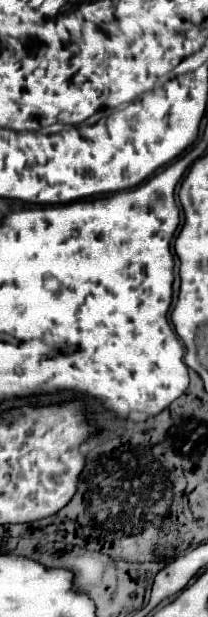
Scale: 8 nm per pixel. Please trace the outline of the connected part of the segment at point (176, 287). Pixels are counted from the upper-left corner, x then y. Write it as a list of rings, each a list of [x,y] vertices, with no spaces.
[[[176,234],[173,236],[172,238],[172,242],[171,242],[171,252],[173,254],[173,258],[174,258],[174,268],[173,268],[173,273],[174,273],[174,282],[173,282],[173,285],[172,285],[172,302],[171,302],[171,305],[170,305],[170,308],[169,308],[169,311],[168,311],[168,314],[171,314],[175,305],[176,305],[176,302],[177,302],[177,297],[179,295],[179,290],[180,290],[180,283],[181,283],[181,280],[180,280],[180,277],[179,277],[179,267],[180,267],[180,261],[174,251],[174,241],[176,239]]]

